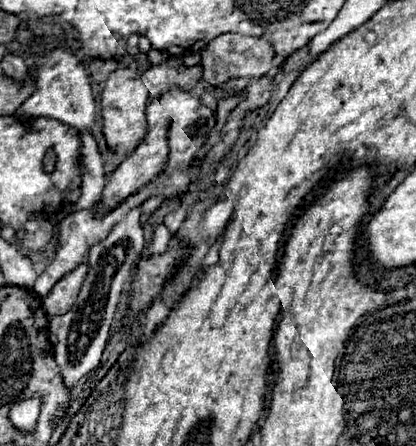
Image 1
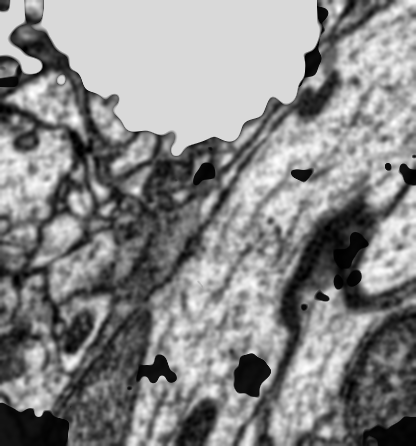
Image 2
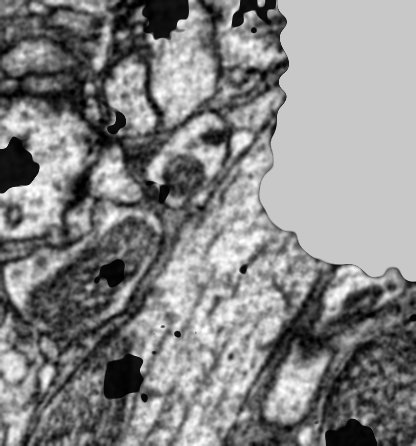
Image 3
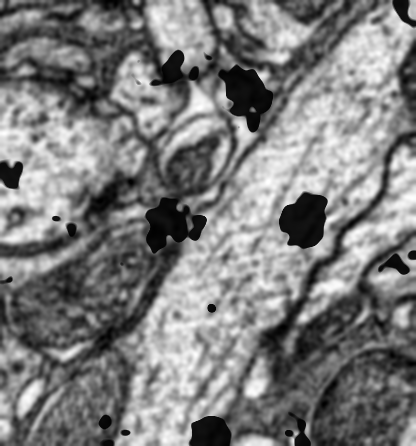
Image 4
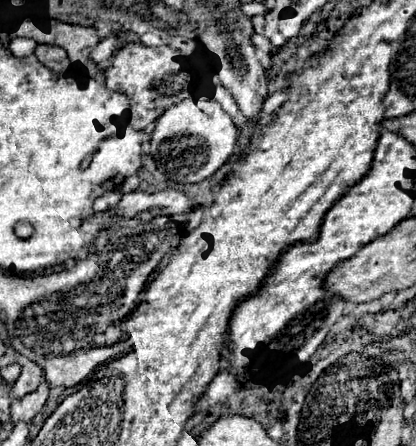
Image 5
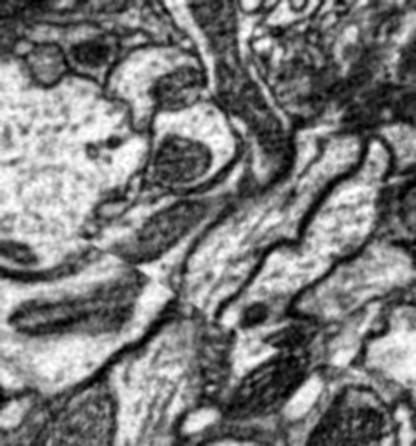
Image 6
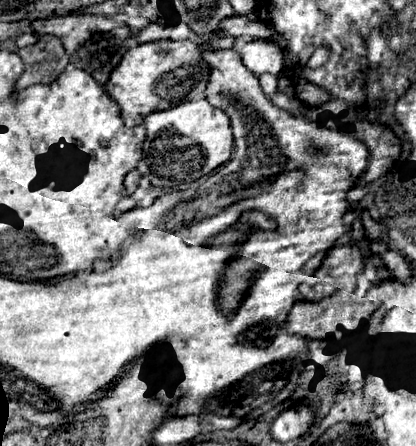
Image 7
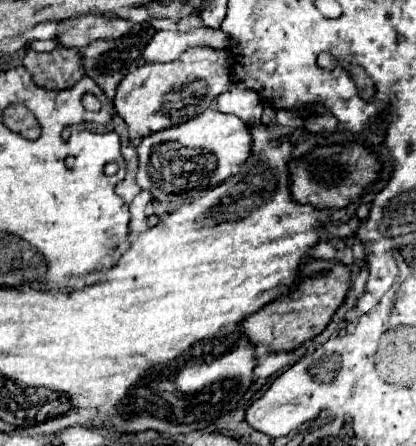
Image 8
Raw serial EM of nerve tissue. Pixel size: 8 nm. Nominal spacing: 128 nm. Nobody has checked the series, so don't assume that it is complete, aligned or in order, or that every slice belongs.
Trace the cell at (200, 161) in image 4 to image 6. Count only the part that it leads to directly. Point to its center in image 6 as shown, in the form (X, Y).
(191, 145)

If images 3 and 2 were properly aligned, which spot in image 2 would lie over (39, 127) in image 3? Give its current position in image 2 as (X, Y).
(26, 136)

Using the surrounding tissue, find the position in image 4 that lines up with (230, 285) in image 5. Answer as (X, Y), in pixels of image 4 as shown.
(237, 297)

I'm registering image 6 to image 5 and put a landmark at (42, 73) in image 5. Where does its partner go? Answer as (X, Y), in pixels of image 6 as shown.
(40, 80)

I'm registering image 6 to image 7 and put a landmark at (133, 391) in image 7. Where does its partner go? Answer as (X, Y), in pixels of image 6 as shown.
(127, 391)

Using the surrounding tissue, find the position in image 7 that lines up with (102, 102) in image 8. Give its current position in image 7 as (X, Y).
(98, 88)

